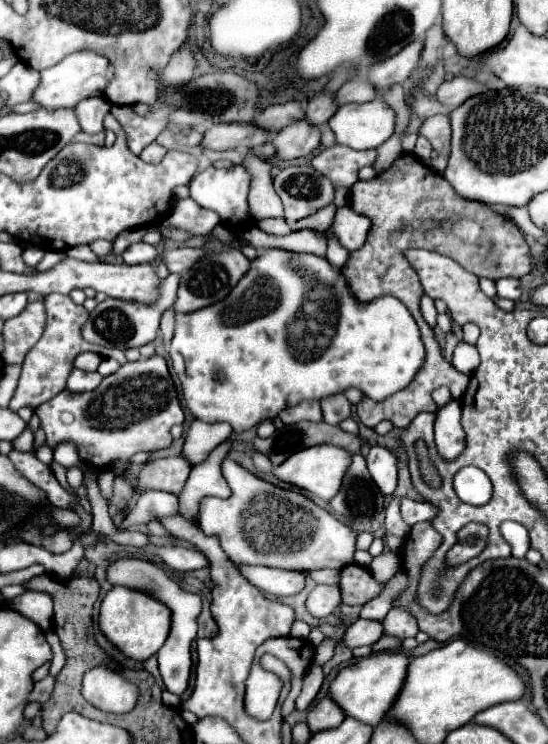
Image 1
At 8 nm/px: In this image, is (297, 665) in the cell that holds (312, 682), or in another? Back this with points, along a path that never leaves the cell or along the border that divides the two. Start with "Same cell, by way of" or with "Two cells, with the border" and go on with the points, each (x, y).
Two cells, with the border (296, 709), (296, 700), (302, 689), (302, 680), (304, 679), (305, 673), (307, 672), (307, 669), (311, 666), (312, 662)

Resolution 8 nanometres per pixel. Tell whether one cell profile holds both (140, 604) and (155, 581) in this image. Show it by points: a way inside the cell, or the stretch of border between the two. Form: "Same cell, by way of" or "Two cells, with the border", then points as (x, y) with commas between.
Two cells, with the border (113, 587), (123, 586), (133, 591), (140, 591), (145, 595), (149, 595), (149, 597), (155, 598), (169, 608), (171, 618), (169, 636), (157, 654)

